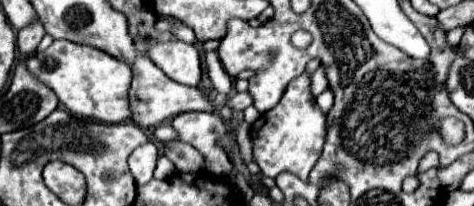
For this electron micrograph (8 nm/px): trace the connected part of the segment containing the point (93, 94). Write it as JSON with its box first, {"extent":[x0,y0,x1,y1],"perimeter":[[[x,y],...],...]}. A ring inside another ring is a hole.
{"extent":[27,40,133,124],"perimeter":[[[53,40],[47,52],[37,52],[35,56],[27,58],[27,66],[41,82],[45,82],[57,94],[59,102],[65,104],[65,108],[73,114],[109,124],[131,120],[129,88],[133,80],[133,70],[127,62],[117,60],[115,56],[99,48],[75,44],[69,40]]]}

